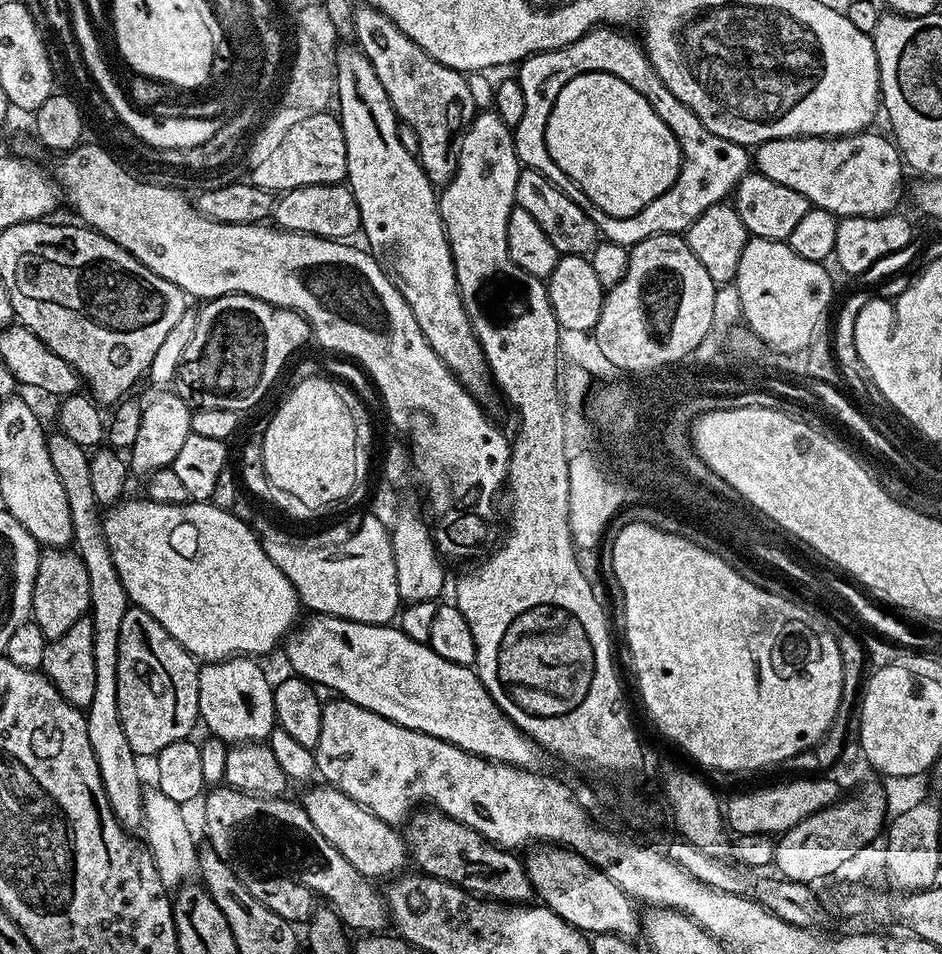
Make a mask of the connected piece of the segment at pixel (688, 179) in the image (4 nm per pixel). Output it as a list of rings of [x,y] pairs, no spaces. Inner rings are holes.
[[[608,26],[594,28],[573,44],[549,52],[539,52],[520,61],[518,79],[526,106],[522,109],[522,119],[512,128],[512,141],[521,165],[542,174],[550,183],[558,186],[562,194],[578,202],[582,210],[586,210],[590,222],[594,222],[597,233],[607,243],[631,246],[663,232],[687,233],[688,227],[694,222],[694,218],[698,218],[698,214],[710,210],[710,206],[725,203],[726,198],[735,193],[740,180],[750,171],[750,152],[745,145],[718,138],[718,134],[710,134],[710,130],[702,126],[700,119],[685,104],[678,102],[678,98],[674,98],[670,90],[666,90],[662,78],[658,78],[639,39],[632,37],[631,40],[630,37],[619,36],[616,32],[619,31]],[[581,72],[608,72],[629,83],[638,94],[646,98],[646,102],[653,107],[680,142],[683,156],[680,176],[668,192],[654,198],[632,217],[614,218],[600,210],[594,202],[588,200],[583,190],[555,165],[554,159],[550,158],[547,152],[544,135],[555,99],[558,98],[559,91]]]

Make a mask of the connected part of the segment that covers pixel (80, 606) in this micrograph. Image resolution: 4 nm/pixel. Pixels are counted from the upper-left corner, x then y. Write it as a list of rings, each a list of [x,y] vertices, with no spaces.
[[[50,548],[41,551],[38,570],[32,591],[32,610],[34,623],[44,631],[45,641],[58,639],[74,622],[85,619],[90,608],[90,578],[86,566],[75,551],[64,548]]]

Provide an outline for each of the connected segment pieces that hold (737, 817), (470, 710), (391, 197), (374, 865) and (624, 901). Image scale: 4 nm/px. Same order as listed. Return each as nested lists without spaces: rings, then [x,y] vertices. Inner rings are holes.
[[[792,778],[785,784],[772,784],[769,788],[756,788],[753,792],[740,792],[732,796],[723,805],[722,811],[726,817],[729,829],[733,828],[736,836],[766,836],[771,837],[772,832],[783,834],[798,826],[810,814],[828,808],[841,799],[842,791],[828,778]]]
[[[319,614],[309,617],[304,629],[301,632],[293,631],[286,640],[288,664],[292,667],[289,669],[295,675],[321,689],[333,688],[337,697],[354,702],[366,710],[374,710],[374,714],[382,714],[382,718],[390,718],[390,722],[398,722],[398,726],[442,738],[475,756],[497,760],[499,764],[513,764],[519,768],[536,770],[541,767],[540,745],[532,743],[528,735],[517,724],[510,722],[508,715],[500,711],[494,698],[490,698],[486,686],[482,686],[469,665],[446,662],[446,658],[442,658],[442,654],[435,652],[429,644],[410,638],[398,626],[363,624]]]
[[[346,46],[336,49],[334,100],[336,104],[340,103],[338,119],[346,142],[348,167],[346,184],[351,188],[360,211],[362,236],[368,239],[367,247],[380,267],[392,277],[402,298],[406,298],[414,314],[414,322],[418,322],[434,354],[438,354],[438,358],[446,362],[446,366],[473,396],[484,398],[488,391],[493,391],[494,383],[489,375],[484,351],[474,334],[472,323],[466,314],[466,306],[460,297],[454,258],[448,245],[448,232],[440,217],[437,189],[432,189],[434,181],[420,165],[419,159],[410,150],[406,150],[406,146],[402,146],[402,138],[398,138],[400,124],[396,112],[392,109],[382,82],[378,82],[378,74],[366,76],[366,64],[362,64],[364,59],[366,58],[362,58],[362,55],[346,56]]]
[[[319,786],[308,797],[302,800],[310,821],[318,828],[319,833],[336,850],[346,862],[354,866],[362,876],[377,878],[376,876],[395,877],[405,871],[410,864],[410,848],[397,829],[391,824],[382,822],[373,812],[368,812],[354,798],[342,794],[337,788]]]
[[[553,852],[556,852],[553,856],[536,856],[526,864],[535,893],[544,899],[541,901],[551,912],[585,934],[609,932],[625,938],[641,935],[642,916],[639,911],[636,913],[637,905],[632,897],[627,896],[606,873],[595,868],[577,852]]]

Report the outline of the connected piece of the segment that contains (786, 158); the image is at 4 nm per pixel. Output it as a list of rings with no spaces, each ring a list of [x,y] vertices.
[[[873,130],[854,132],[851,136],[799,136],[798,138],[778,138],[762,142],[754,148],[754,168],[770,182],[779,182],[798,190],[808,199],[813,208],[831,212],[837,218],[845,216],[887,216],[900,200],[900,183],[904,180],[905,165],[899,148],[887,135],[879,136]]]

